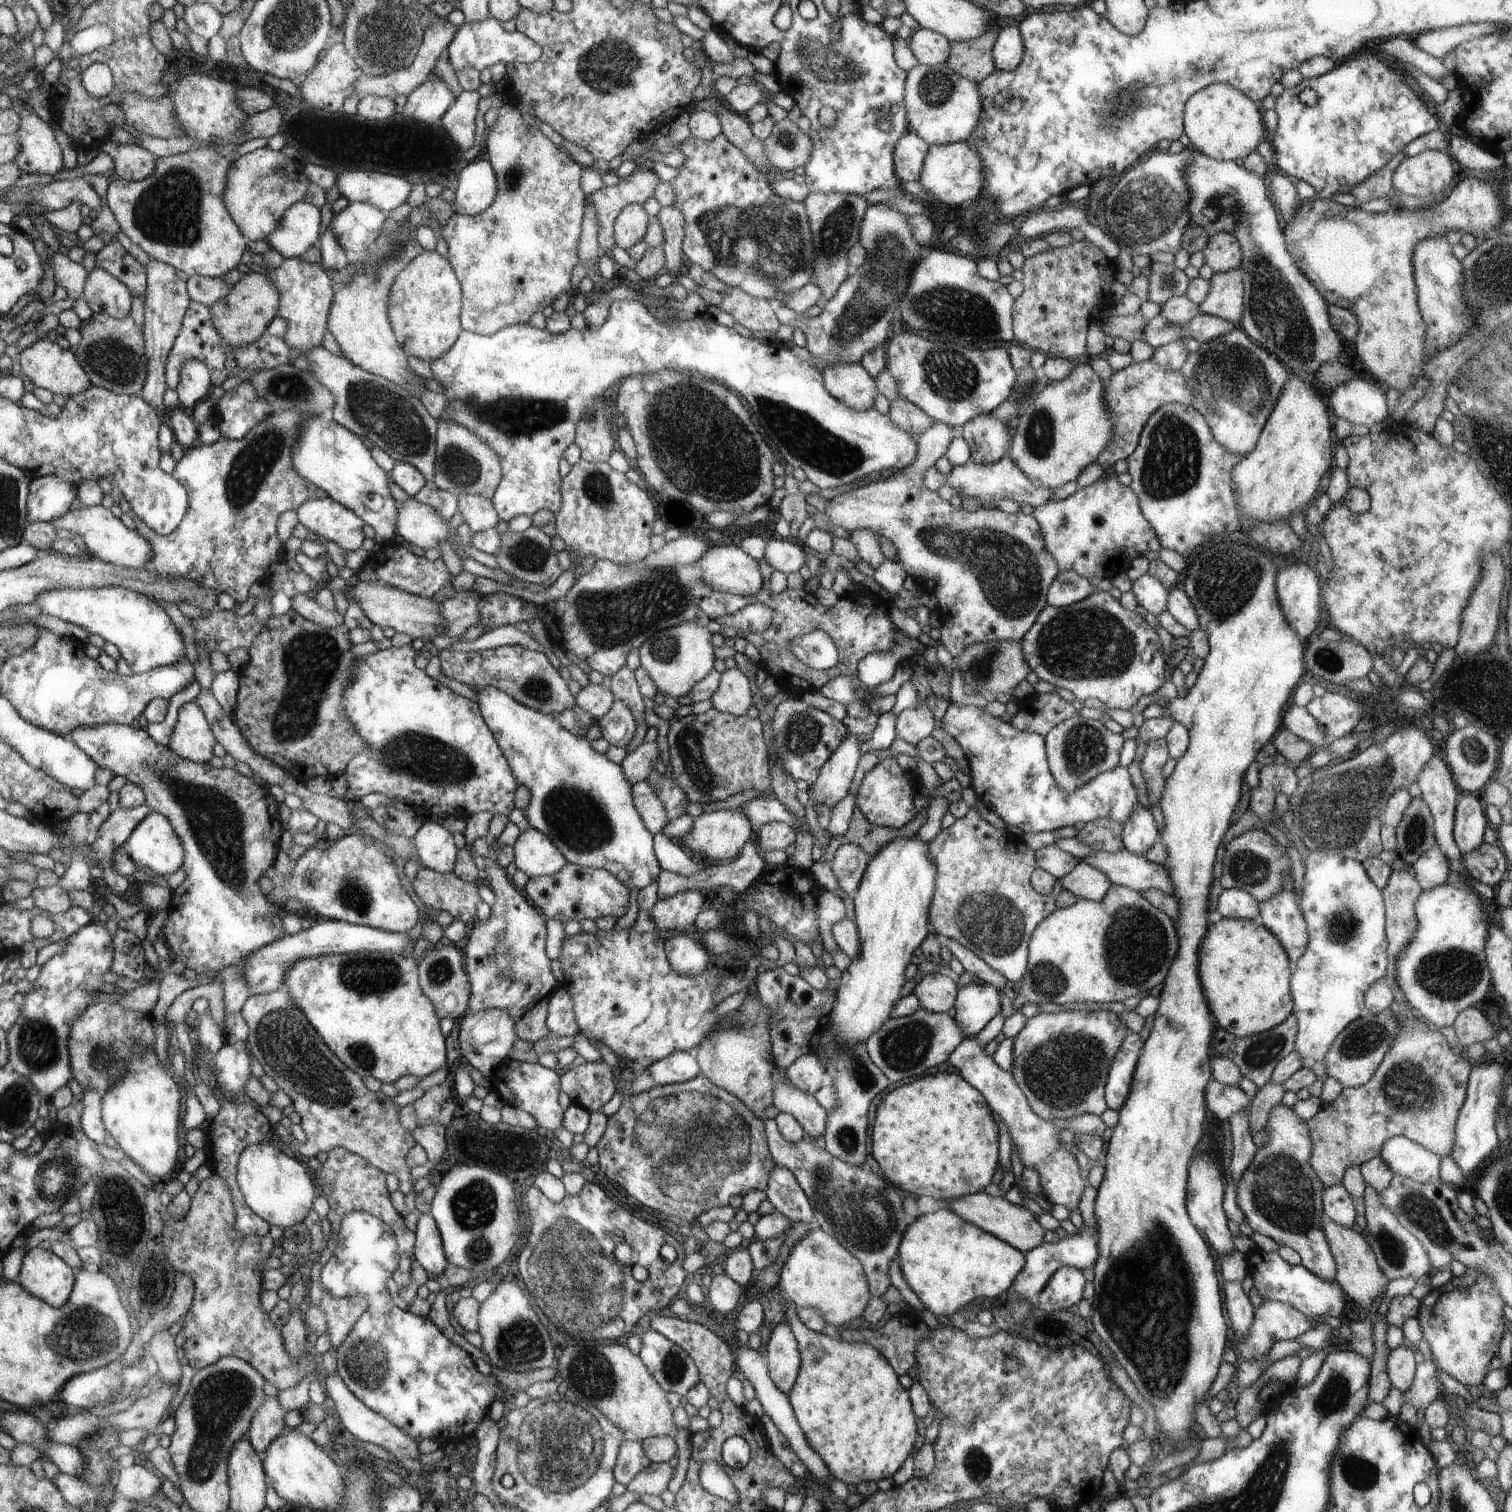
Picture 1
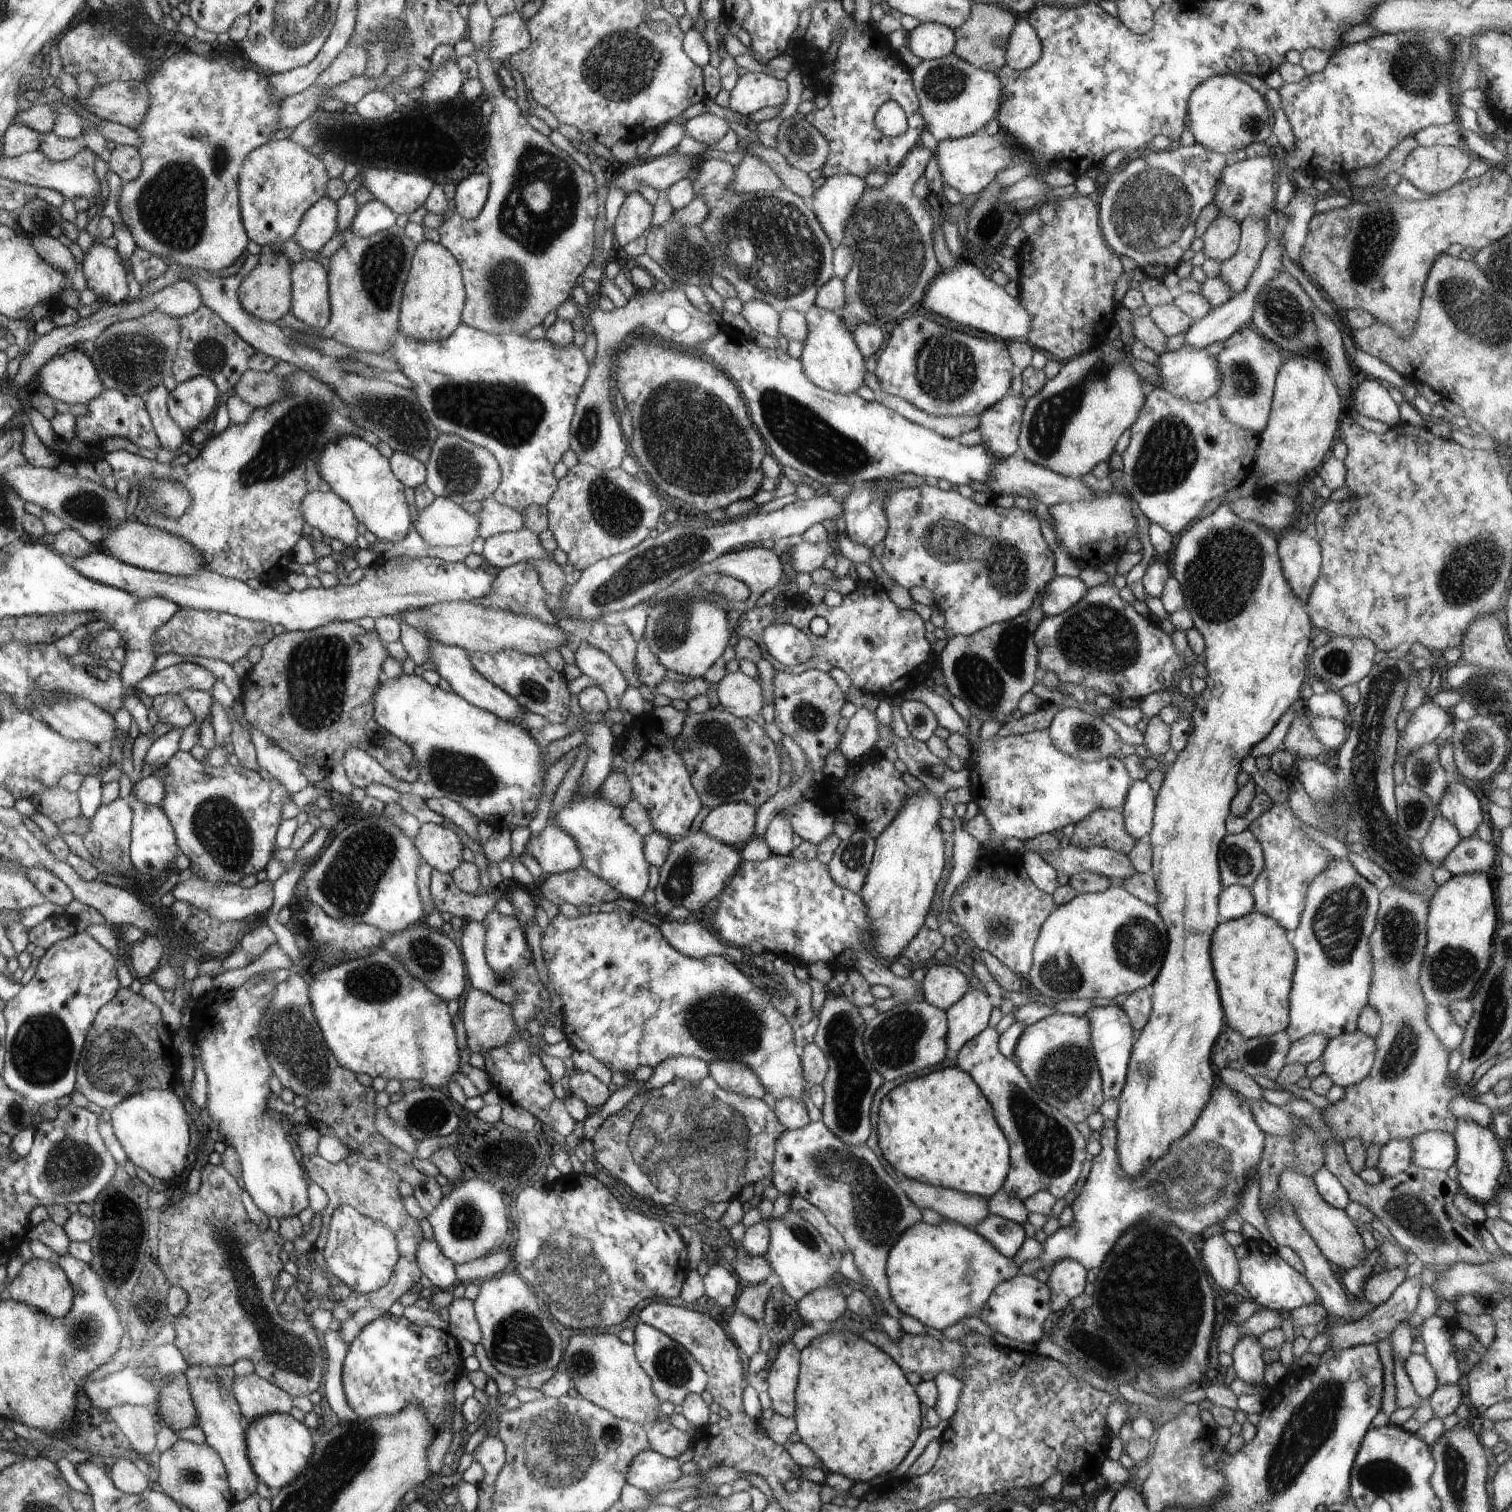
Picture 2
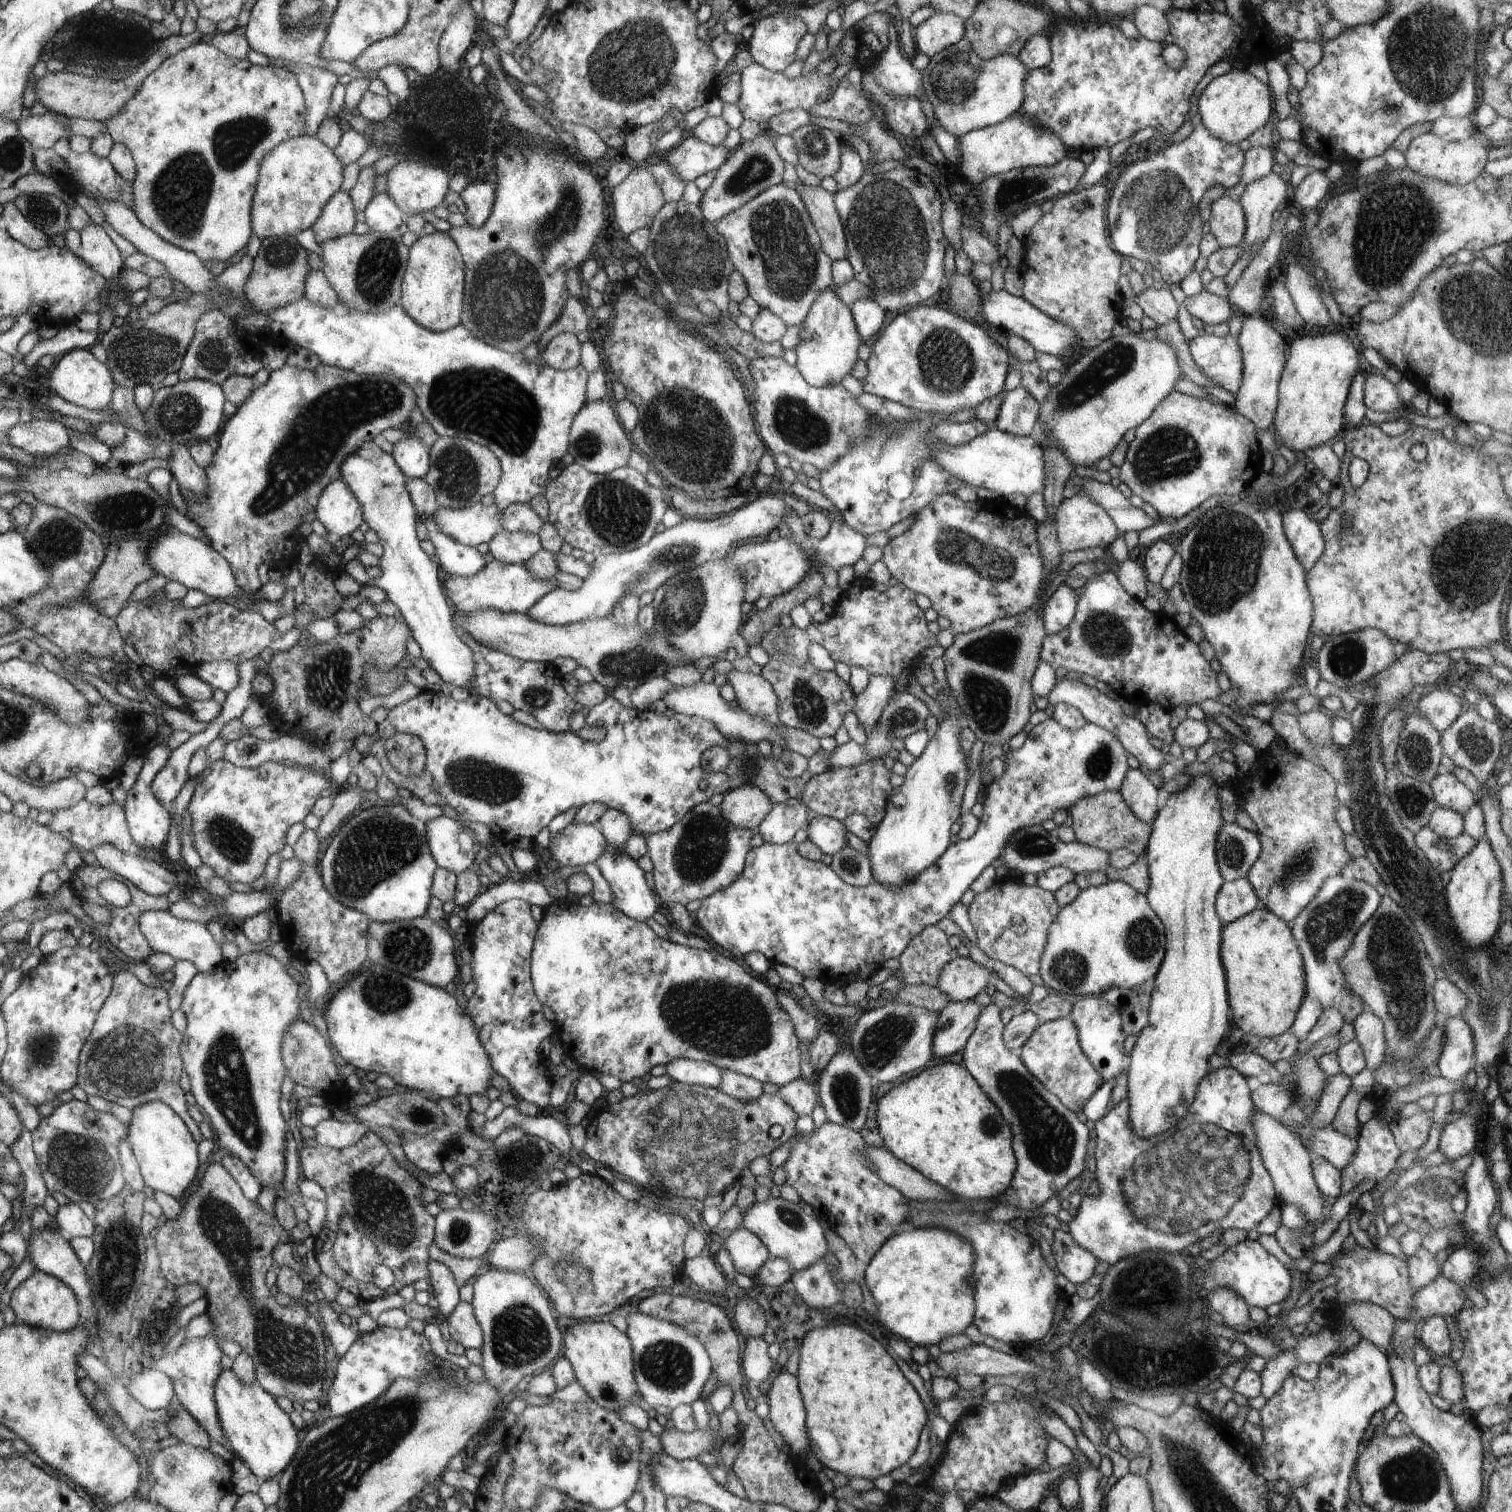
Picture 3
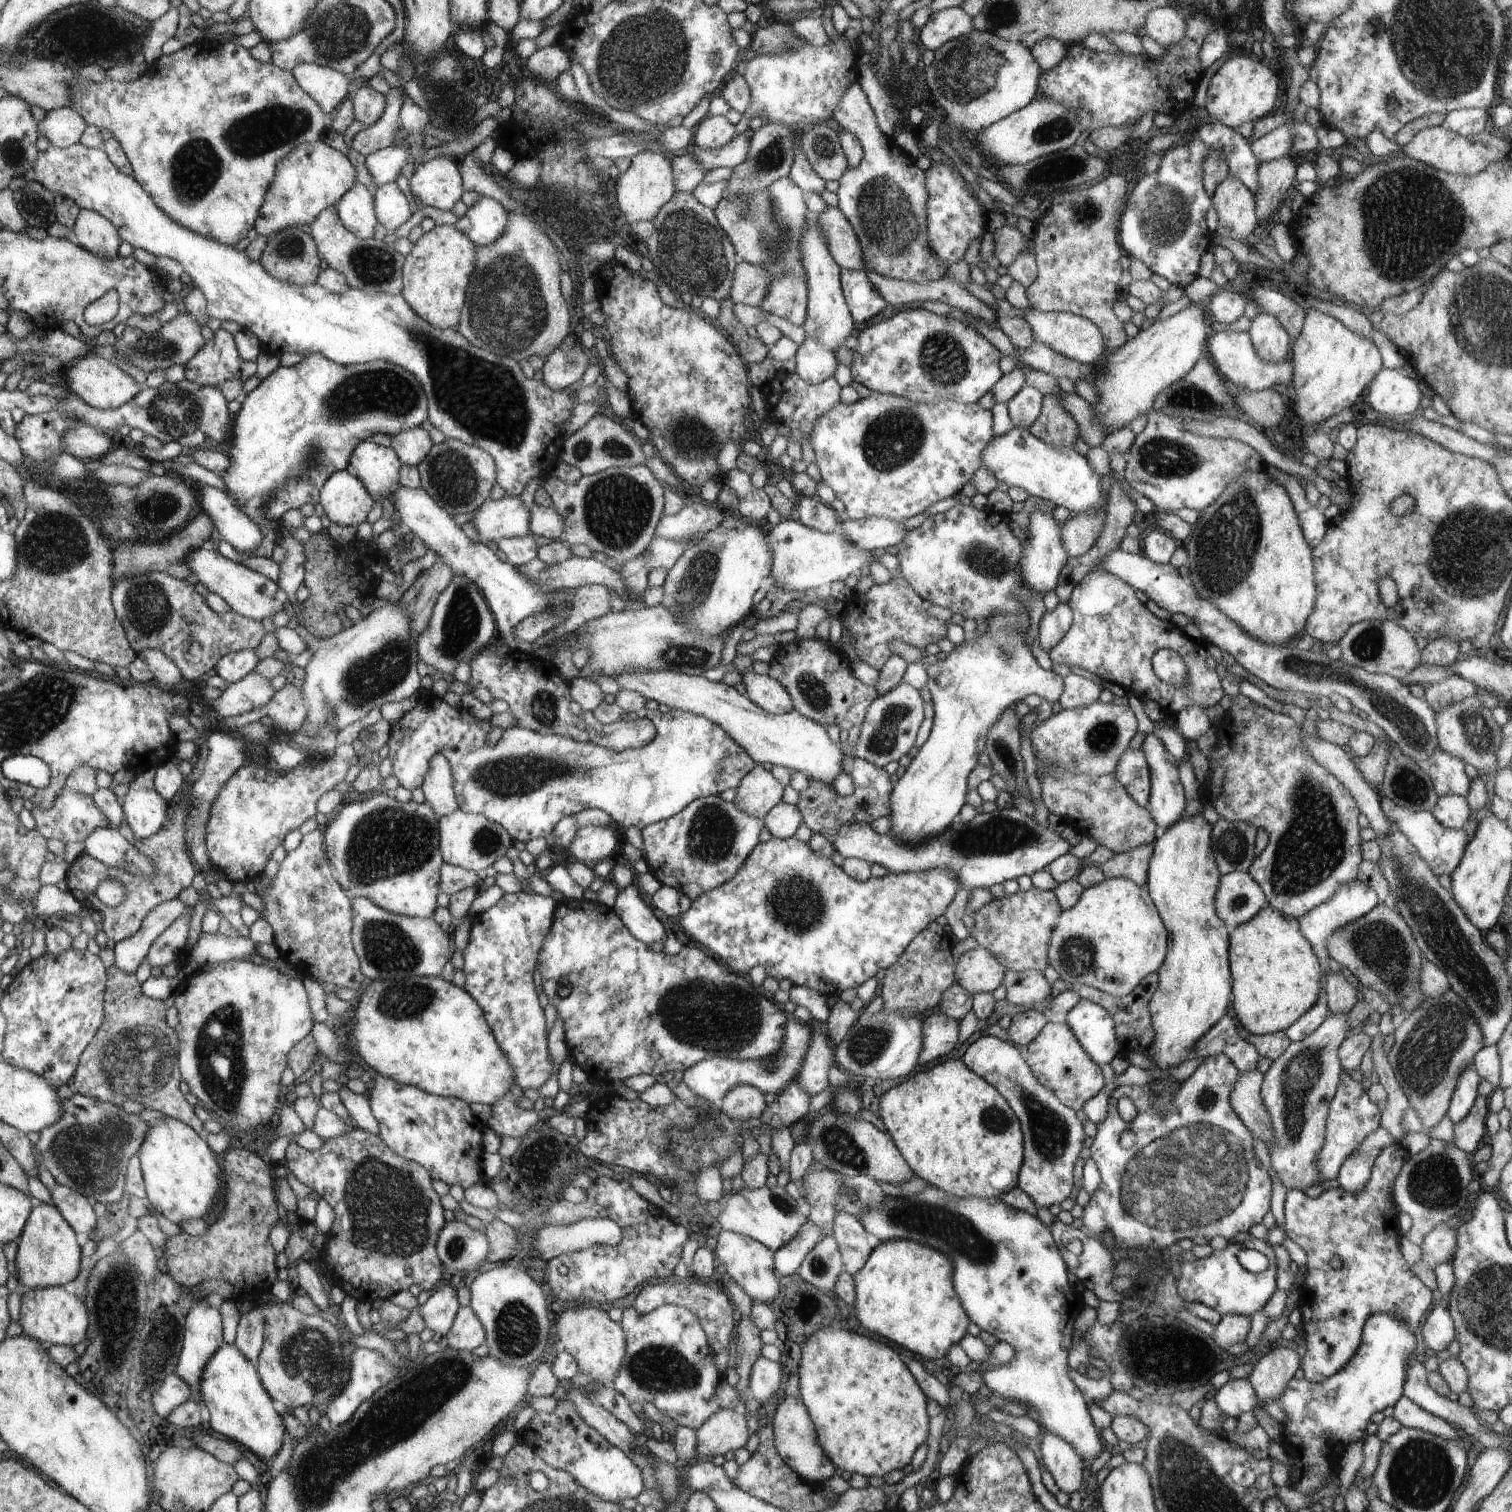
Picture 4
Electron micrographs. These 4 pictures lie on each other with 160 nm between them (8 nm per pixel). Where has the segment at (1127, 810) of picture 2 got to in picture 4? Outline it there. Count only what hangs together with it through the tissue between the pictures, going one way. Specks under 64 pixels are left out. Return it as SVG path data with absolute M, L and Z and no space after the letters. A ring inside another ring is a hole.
M1128 746L1120 756L1113 774L1134 802L1138 802L1140 806L1148 806L1151 792L1150 766L1142 746L1137 749Z

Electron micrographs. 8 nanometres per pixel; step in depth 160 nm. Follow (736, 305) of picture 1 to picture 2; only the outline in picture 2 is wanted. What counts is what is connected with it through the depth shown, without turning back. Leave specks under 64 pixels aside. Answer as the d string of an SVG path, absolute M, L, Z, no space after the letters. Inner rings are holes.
M748 301L743 304L741 314L750 324L751 330L762 332L766 336L778 337L778 318L780 314L775 307L764 301Z

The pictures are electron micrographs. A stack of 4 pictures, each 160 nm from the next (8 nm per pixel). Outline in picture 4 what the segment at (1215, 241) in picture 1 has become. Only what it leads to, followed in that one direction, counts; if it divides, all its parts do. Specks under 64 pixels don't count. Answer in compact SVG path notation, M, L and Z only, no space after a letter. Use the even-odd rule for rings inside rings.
M1230 174L1209 201L1219 217L1218 230L1214 235L1248 243L1259 225L1256 198L1248 186Z

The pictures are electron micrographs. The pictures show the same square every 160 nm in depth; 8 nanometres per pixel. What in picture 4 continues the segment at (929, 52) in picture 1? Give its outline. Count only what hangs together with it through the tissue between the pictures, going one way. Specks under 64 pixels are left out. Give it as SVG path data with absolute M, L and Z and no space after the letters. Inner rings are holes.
M960 6L938 10L928 18L927 25L916 31L920 46L935 52L948 42L968 36L974 26L972 17L968 16Z

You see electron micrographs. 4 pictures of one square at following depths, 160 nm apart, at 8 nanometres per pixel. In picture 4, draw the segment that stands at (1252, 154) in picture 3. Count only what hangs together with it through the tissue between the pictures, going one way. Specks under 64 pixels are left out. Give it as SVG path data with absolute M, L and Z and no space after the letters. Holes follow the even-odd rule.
M1282 124L1282 127L1278 126L1273 132L1252 142L1251 148L1262 163L1288 155L1293 143L1293 129L1288 124Z

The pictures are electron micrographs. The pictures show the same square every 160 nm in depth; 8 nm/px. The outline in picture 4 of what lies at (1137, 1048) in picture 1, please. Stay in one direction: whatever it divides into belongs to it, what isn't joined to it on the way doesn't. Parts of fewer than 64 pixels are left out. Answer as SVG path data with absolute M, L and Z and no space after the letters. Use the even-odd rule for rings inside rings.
M1081 999L1068 1012L1065 1023L1098 1066L1109 1064L1120 1053L1112 1016L1102 1006Z

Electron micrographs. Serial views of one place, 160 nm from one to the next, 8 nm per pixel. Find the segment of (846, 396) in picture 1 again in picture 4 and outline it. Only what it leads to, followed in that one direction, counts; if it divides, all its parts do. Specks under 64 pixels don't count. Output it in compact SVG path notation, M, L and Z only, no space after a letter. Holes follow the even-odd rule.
M811 212L808 218L808 228L804 230L800 238L800 254L802 254L802 266L806 272L808 301L807 320L803 327L806 331L806 340L797 348L794 360L796 360L796 372L798 378L806 383L821 384L826 378L834 377L838 368L836 348L844 345L846 338L854 332L854 316L847 306L846 296L843 294L842 274L843 268L836 263L828 250L827 239L824 238L824 230L820 230L817 217Z

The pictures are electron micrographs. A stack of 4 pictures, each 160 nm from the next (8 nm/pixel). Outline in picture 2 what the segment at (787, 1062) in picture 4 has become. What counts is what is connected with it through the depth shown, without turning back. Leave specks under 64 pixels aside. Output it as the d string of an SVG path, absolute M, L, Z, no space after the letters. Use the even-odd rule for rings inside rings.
M670 1057L662 1061L653 1068L651 1077L647 1082L640 1082L640 1085L646 1083L649 1089L659 1089L668 1083L673 1083L680 1079L681 1081L699 1081L709 1074L708 1063L696 1057Z

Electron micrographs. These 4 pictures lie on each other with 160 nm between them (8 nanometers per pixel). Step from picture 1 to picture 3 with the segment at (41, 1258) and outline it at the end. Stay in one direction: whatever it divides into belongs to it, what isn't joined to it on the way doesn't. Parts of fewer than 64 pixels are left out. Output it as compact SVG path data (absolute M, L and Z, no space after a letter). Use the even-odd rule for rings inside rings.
M35 1270L18 1287L12 1290L10 1306L15 1312L16 1322L32 1327L44 1327L44 1330L69 1331L81 1322L78 1302L74 1291L62 1279Z

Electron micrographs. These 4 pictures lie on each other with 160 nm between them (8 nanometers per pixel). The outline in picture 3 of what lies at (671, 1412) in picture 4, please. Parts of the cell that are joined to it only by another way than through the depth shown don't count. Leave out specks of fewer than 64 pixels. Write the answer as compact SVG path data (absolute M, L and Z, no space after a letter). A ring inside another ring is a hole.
M636 1311L626 1320L626 1334L630 1336L633 1348L637 1391L642 1400L651 1408L662 1404L670 1411L678 1405L691 1405L698 1400L711 1376L712 1362L707 1347L688 1334L684 1327L664 1319Z

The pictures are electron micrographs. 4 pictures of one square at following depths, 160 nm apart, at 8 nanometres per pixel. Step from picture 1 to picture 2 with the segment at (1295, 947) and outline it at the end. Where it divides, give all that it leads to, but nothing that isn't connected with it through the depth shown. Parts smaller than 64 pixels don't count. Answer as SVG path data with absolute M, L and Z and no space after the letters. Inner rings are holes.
M1287 803L1273 804L1270 810L1252 821L1249 826L1260 841L1265 862L1251 888L1255 910L1273 918L1286 932L1298 928L1309 884L1334 859L1326 849L1304 834L1301 826L1305 825Z

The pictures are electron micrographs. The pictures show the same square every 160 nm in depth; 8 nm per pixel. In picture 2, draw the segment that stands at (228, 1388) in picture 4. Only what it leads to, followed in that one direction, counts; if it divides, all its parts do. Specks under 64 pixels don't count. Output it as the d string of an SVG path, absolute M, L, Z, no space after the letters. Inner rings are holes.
M270 1413L247 1425L249 1458L258 1480L276 1492L290 1485L309 1468L315 1450L312 1432L286 1414Z

